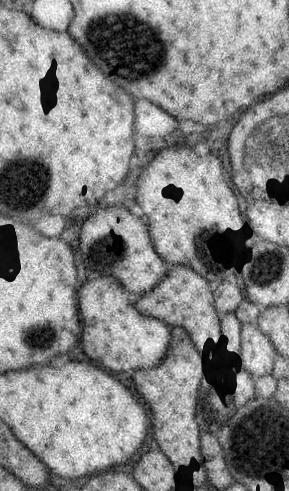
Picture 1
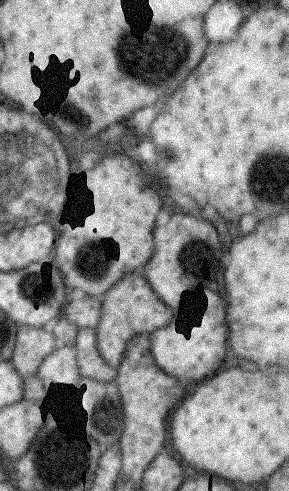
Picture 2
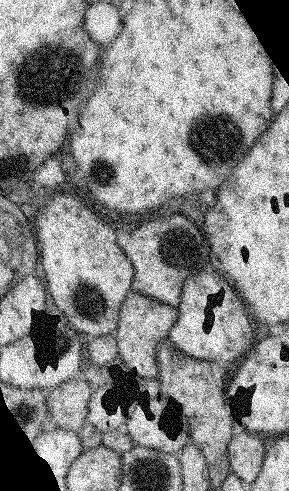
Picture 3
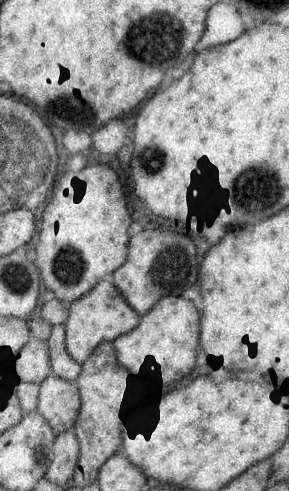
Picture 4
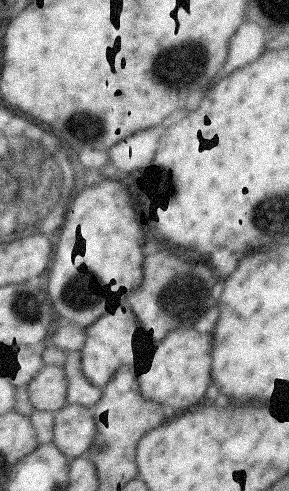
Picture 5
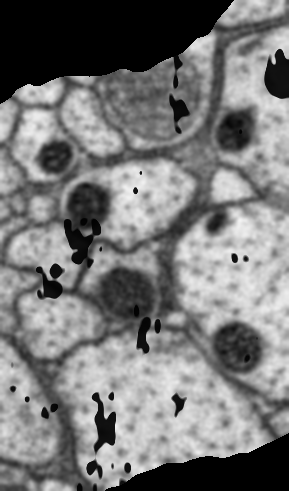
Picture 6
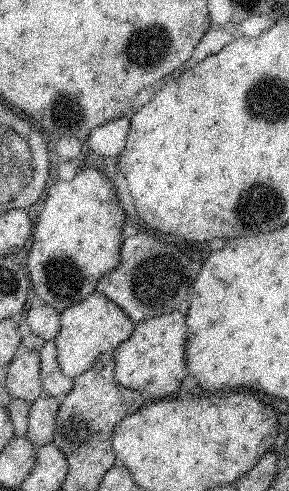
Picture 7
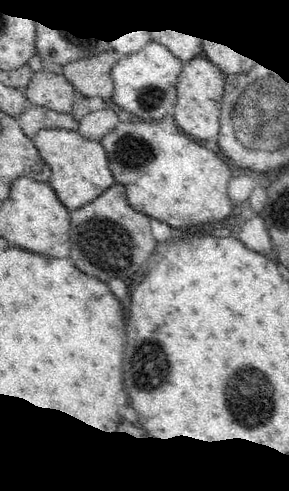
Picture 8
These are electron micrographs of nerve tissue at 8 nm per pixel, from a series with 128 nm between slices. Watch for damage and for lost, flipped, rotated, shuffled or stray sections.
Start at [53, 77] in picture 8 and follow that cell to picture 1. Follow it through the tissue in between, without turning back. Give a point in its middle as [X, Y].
[257, 354]

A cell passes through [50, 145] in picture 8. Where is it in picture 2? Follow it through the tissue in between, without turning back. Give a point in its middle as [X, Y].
[130, 309]

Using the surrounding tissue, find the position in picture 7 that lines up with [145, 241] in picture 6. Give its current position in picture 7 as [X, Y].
[123, 238]

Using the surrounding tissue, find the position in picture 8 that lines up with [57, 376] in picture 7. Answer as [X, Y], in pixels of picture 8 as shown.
[43, 126]

